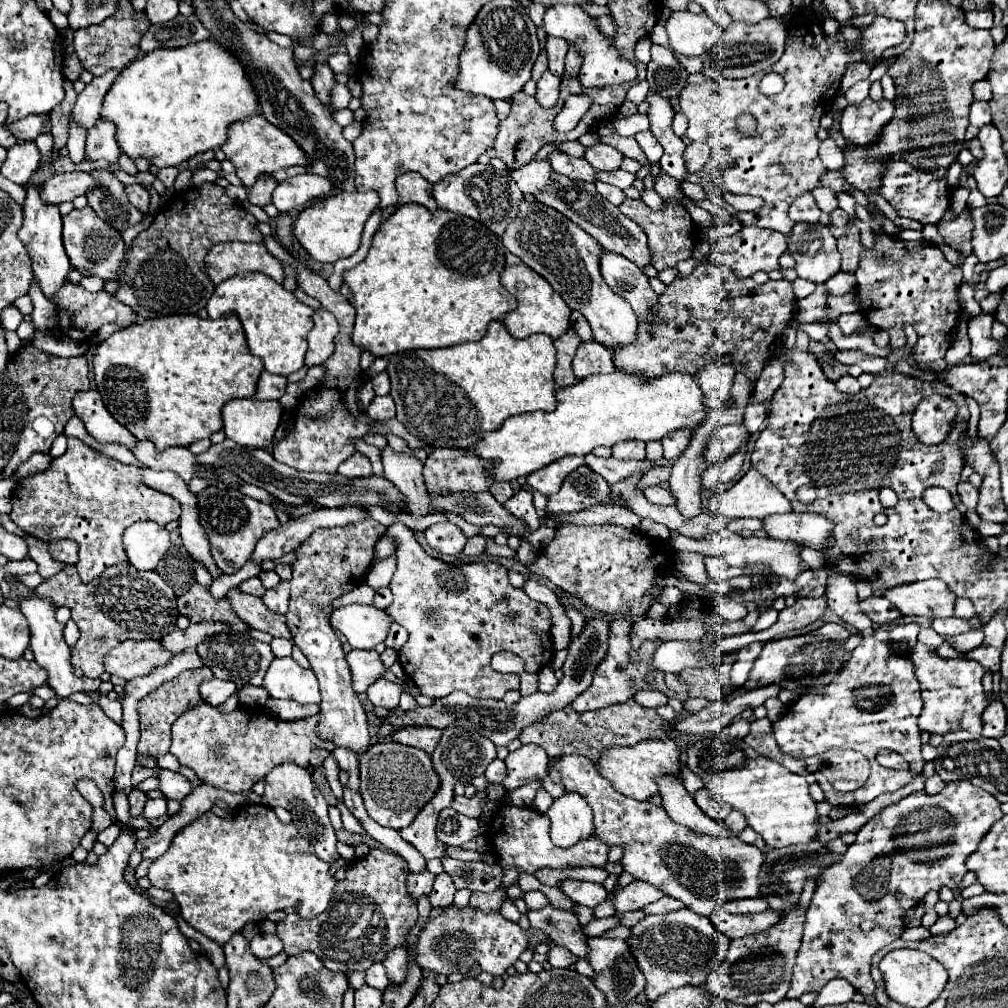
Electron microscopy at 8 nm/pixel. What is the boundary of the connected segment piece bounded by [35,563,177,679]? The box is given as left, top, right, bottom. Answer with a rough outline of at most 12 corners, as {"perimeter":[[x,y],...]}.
{"perimeter":[[131,563],[81,583],[75,565],[35,595],[71,609],[71,663],[93,679],[125,639],[177,627],[173,589]]}

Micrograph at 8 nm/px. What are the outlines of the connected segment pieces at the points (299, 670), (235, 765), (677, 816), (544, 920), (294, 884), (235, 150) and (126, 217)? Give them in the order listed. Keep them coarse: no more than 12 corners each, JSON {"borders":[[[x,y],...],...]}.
{"borders":[[[275,659],[263,687],[275,699],[319,703],[311,669]],[[197,701],[171,753],[203,783],[251,791],[273,767],[309,769],[317,717],[281,721]],[[659,779],[659,795],[675,823],[701,835],[733,837],[707,817],[681,785]],[[547,905],[529,909],[531,927],[555,945],[587,959],[587,937],[571,911]],[[267,805],[203,813],[151,863],[219,945],[329,905],[337,879]],[[263,115],[227,129],[221,145],[243,185],[307,153]],[[95,171],[89,207],[119,233],[145,219],[113,173]]]}

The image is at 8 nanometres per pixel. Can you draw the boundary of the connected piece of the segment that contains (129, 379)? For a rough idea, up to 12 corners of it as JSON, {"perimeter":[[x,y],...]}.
{"perimeter":[[235,313],[97,345],[109,413],[159,451],[223,427],[263,361]]}

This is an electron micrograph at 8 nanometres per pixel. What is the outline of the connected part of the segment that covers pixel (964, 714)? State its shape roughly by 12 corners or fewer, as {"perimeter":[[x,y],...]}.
{"perimeter":[[911,651],[919,729],[981,735],[991,703],[973,659]]}

